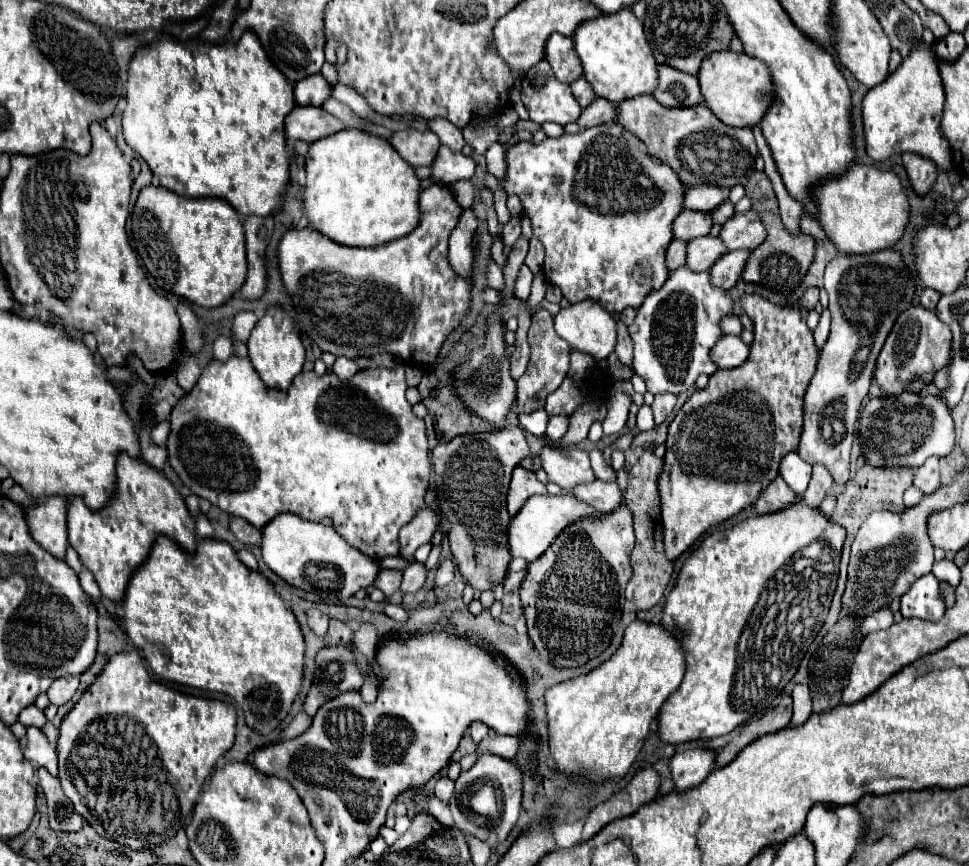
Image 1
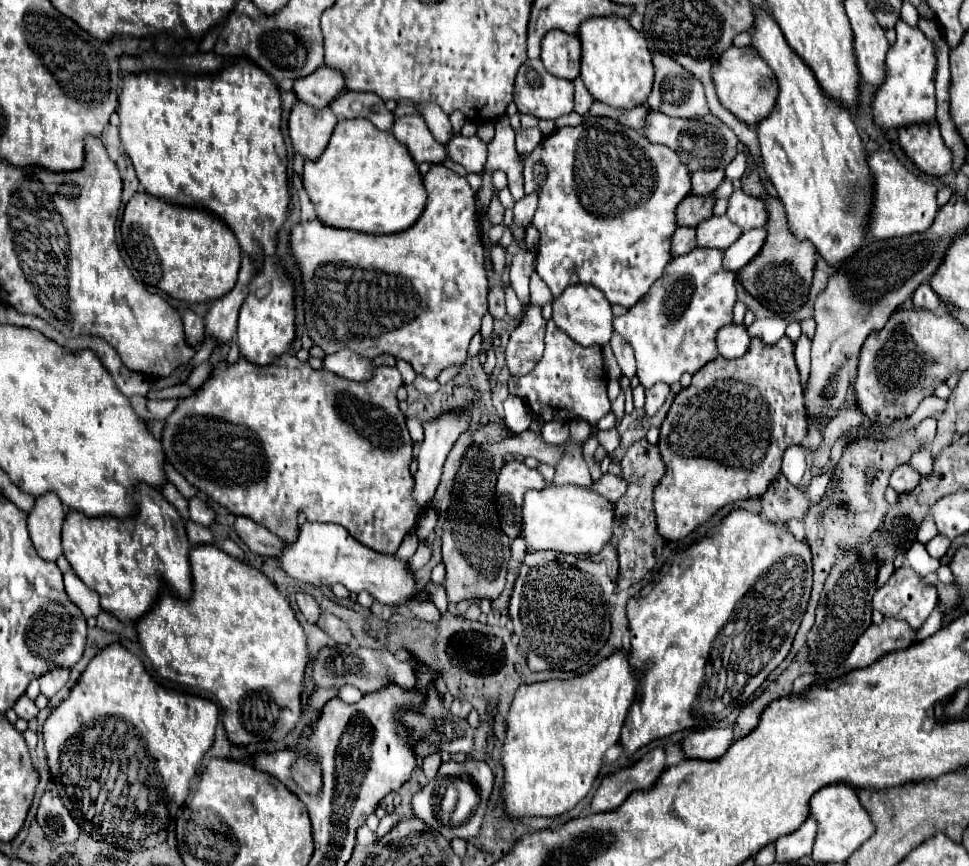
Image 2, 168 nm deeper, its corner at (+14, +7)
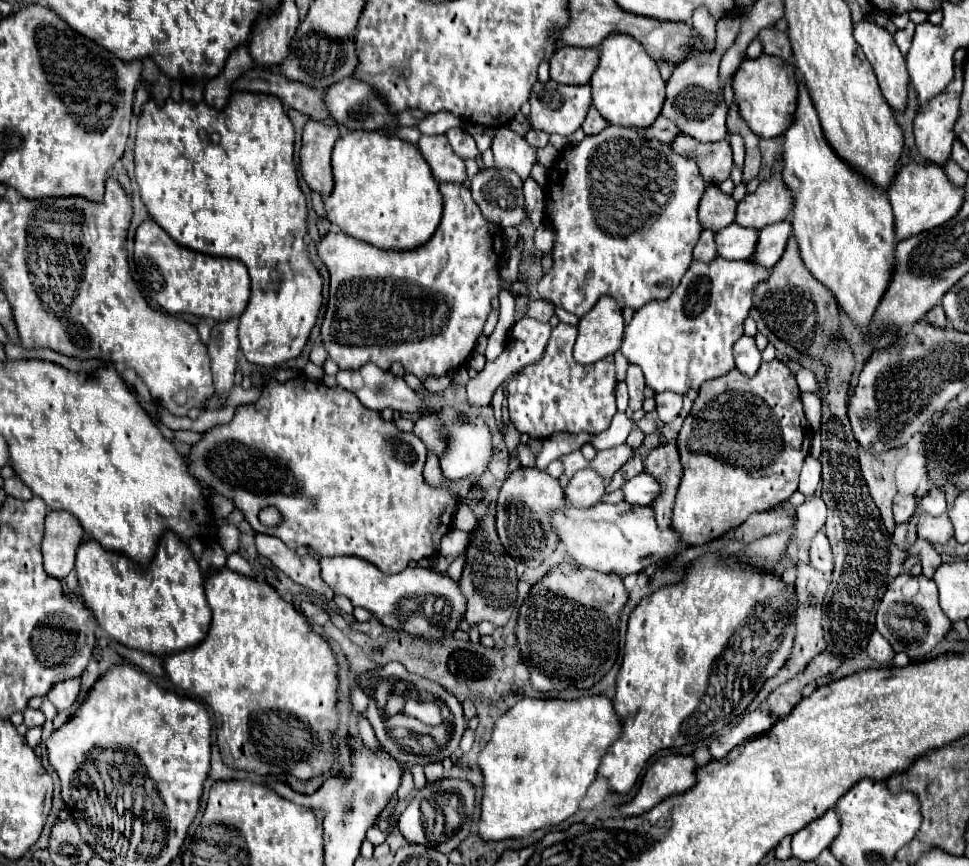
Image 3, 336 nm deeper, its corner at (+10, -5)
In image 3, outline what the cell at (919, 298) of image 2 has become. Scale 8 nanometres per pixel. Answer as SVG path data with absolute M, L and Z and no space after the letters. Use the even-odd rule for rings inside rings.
M934 306L934 308L926 314L926 318L928 318L928 322L930 322L930 324L936 324L938 328L944 328L944 326L948 324L948 320L946 320L946 316L944 316L942 306Z

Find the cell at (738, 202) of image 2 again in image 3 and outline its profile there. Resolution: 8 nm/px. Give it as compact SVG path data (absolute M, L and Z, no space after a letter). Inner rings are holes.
M778 176L762 180L756 192L746 194L738 204L736 222L762 230L766 224L786 220L794 204L792 192Z

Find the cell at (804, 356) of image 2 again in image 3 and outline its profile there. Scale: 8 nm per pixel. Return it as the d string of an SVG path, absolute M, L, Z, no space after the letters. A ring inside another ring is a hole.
M802 394L802 404L804 404L804 412L806 412L806 418L808 418L812 430L818 432L818 428L820 428L820 420L822 420L820 398L818 398L816 394Z

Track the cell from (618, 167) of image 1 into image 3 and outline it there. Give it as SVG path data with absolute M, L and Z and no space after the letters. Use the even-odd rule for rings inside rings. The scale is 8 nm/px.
M606 126L596 136L586 136L580 144L568 146L550 168L548 224L556 232L554 266L540 280L538 294L576 316L594 308L600 296L610 294L622 308L642 308L652 300L666 300L678 288L692 262L692 250L702 232L698 224L698 204L704 194L704 180L698 164L674 152L656 138L646 138L634 128Z

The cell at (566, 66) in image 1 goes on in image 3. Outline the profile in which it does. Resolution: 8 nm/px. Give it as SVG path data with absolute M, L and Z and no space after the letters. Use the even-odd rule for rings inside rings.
M562 46L550 60L550 78L558 84L588 84L598 66L598 48Z

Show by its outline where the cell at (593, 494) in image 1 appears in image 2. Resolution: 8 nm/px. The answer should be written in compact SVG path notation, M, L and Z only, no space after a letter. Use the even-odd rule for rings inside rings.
M604 474L600 480L592 482L592 488L600 496L606 496L606 500L614 500L614 502L626 492L626 484L618 476L612 476L612 474Z

